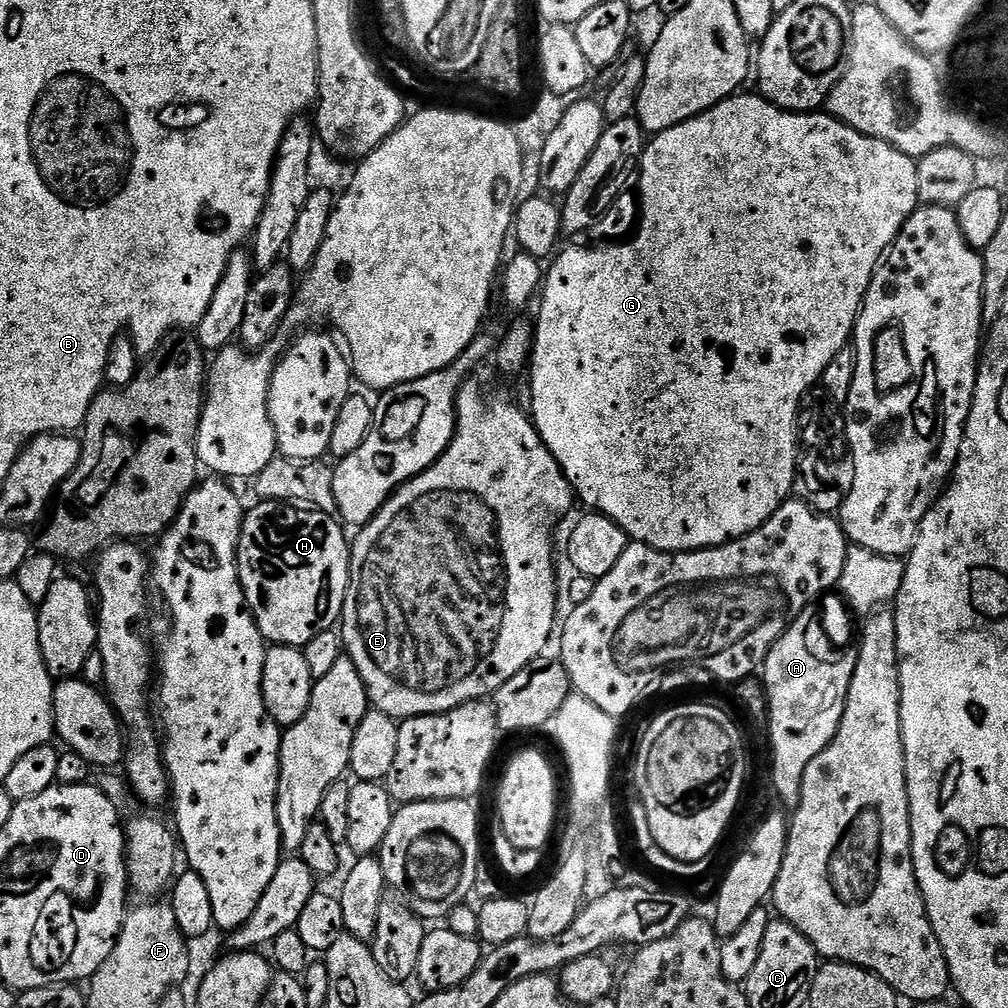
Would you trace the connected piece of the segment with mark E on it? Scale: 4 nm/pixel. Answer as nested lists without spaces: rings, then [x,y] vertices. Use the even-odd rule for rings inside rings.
[[[475,379],[465,380],[460,388],[460,393],[456,396],[456,435],[452,437],[452,445],[425,472],[418,474],[412,480],[406,481],[401,488],[397,488],[392,493],[392,497],[380,507],[376,517],[357,531],[360,533],[357,534],[356,540],[354,536],[350,544],[352,571],[348,574],[348,589],[344,599],[344,615],[342,617],[342,635],[346,655],[352,659],[354,666],[358,666],[358,674],[362,674],[362,682],[366,686],[375,711],[385,712],[386,715],[399,718],[401,721],[408,720],[412,716],[434,716],[437,712],[448,712],[451,708],[457,708],[459,704],[467,704],[469,700],[484,700],[491,697],[502,685],[510,682],[510,678],[514,678],[514,674],[518,674],[518,670],[522,670],[530,662],[539,660],[545,655],[544,647],[547,646],[548,639],[551,636],[553,639],[554,629],[558,624],[558,616],[556,620],[556,552],[552,549],[552,531],[555,530],[556,523],[571,510],[572,500],[574,504],[572,487],[567,478],[564,477],[564,472],[558,466],[558,462],[552,457],[550,450],[544,445],[539,434],[536,433],[536,426],[532,423],[529,413],[525,409],[523,412],[518,405],[511,404],[504,396],[495,396],[492,392],[484,392],[483,386]]]

